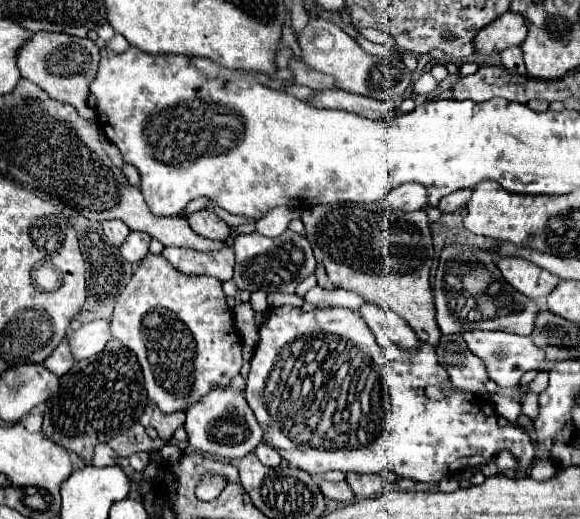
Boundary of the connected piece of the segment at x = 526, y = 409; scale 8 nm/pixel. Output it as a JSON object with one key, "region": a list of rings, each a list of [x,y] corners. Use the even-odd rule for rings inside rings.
{"region":[[[522,392],[521,398],[522,414],[526,414],[528,418],[536,418],[539,412],[539,398],[537,394]]]}

